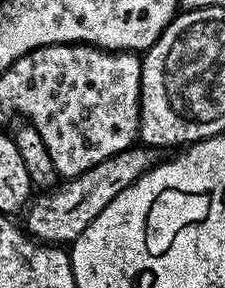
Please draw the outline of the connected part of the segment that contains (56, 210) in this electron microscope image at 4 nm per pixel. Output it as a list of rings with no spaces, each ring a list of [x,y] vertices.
[[[136,145],[121,153],[113,153],[113,157],[105,157],[105,161],[93,165],[93,169],[85,169],[85,173],[70,176],[50,191],[36,194],[25,211],[27,234],[52,245],[74,243],[76,237],[99,216],[101,209],[105,209],[105,205],[117,197],[117,193],[125,193],[129,185],[152,171],[160,161],[161,155],[156,148]]]

